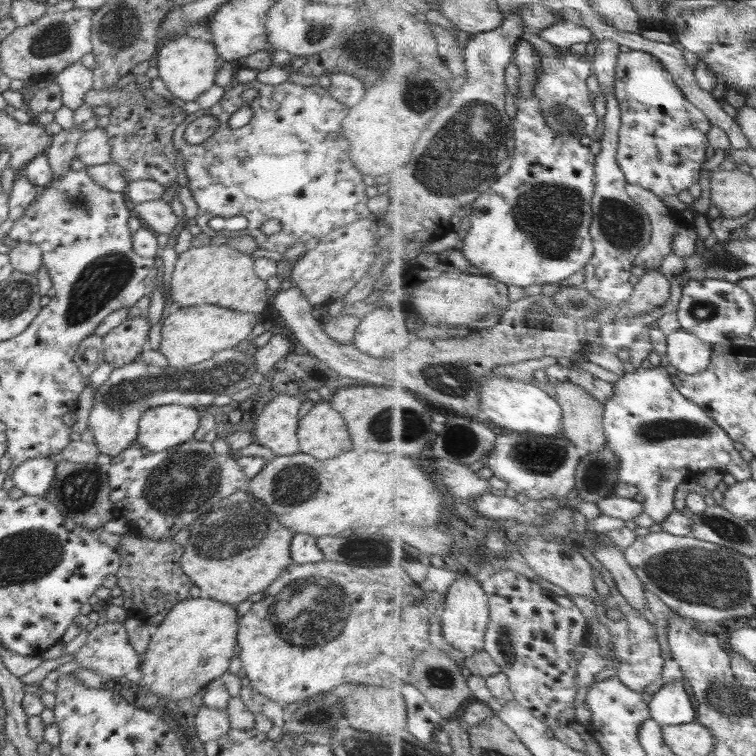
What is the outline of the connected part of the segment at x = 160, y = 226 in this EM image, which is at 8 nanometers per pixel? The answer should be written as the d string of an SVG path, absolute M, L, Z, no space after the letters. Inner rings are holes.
M168 198L149 200L130 204L132 212L137 215L143 226L157 234L170 235L178 224Z

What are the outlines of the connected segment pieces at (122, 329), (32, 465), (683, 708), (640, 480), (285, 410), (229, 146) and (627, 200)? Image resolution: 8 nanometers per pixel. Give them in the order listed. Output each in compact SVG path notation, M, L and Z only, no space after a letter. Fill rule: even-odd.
M147 316L127 318L103 336L104 360L112 369L134 362L148 339L151 326Z
M49 457L29 458L11 472L11 480L26 495L44 496L51 487L57 463Z
M683 680L664 685L649 703L654 720L663 726L685 725L697 720L692 696Z
M646 365L628 373L615 383L617 394L606 404L605 431L609 438L607 446L618 455L621 482L638 486L640 492L645 495L645 513L656 523L666 522L677 511L675 504L678 489L692 474L702 475L708 469L720 469L724 473L734 475L740 481L753 478L751 463L744 460L740 451L736 450L735 440L730 433L713 420L712 415L702 406L678 390L673 375L665 367Z
M279 394L264 404L255 422L254 442L270 448L275 455L300 453L297 437L300 404L300 397L289 394Z
M254 80L252 83L239 83L236 87L230 86L226 91L226 94L222 96L220 102L217 102L211 108L201 109L194 112L194 114L186 115L185 119L175 128L173 134L173 146L180 150L181 158L184 160L184 170L186 171L186 175L188 175L189 190L192 193L194 202L198 204L198 211L195 219L201 232L207 234L209 237L216 236L216 231L208 225L208 221L211 218L214 218L214 216L223 216L224 218L230 216L244 216L244 218L248 219L247 227L243 230L246 235L253 236L260 248L284 254L286 249L292 244L296 244L296 242L305 243L307 240L310 240L310 238L322 239L326 237L331 230L336 230L338 227L346 226L357 220L378 217L379 207L377 187L372 182L368 182L368 184L372 184L372 186L368 186L368 190L366 190L366 186L364 186L364 182L362 182L362 176L358 174L358 170L354 168L354 166L356 166L354 165L354 161L350 159L347 137L341 133L342 119L348 115L348 112L349 109L346 105L338 103L336 99L328 95L326 88L322 88L322 86L317 84L313 86L302 86L302 84L286 82L286 84L280 84L280 86L274 86ZM248 89L254 89L260 92L258 92L258 96L256 96L252 102L246 104L246 102L242 100L242 93ZM245 106L250 107L250 111L254 113L252 114L251 120L241 128L231 128L230 125L228 125L228 119L235 112L244 109ZM202 116L216 118L219 122L218 127L215 129L213 135L205 142L202 142L201 144L190 144L184 139L184 130L186 130L186 127L190 122ZM271 218L276 218L276 220L280 222L282 230L274 235L265 235L260 231L260 226L262 226L266 220L270 220Z
M602 40L595 54L595 76L608 100L608 112L603 120L602 150L597 156L594 220L591 226L595 253L584 269L585 281L580 285L597 299L604 300L608 307L614 308L623 306L633 297L635 285L630 282L630 278L634 274L630 270L636 266L638 255L651 243L653 237L653 221L644 207L629 195L627 188L630 183L618 162L621 128L624 124L621 103L617 96L617 69L624 51L618 42Z

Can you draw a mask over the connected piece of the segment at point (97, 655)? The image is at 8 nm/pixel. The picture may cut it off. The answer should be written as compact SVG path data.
M102 620L88 633L86 644L74 654L79 668L95 670L104 680L120 678L134 668L139 669L140 656L128 641L123 623Z

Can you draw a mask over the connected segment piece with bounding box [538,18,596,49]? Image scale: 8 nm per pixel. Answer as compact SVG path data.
M562 20L550 26L550 29L542 30L538 35L548 43L556 47L567 49L573 44L589 43L596 38L596 33L588 25L578 26L574 22Z

